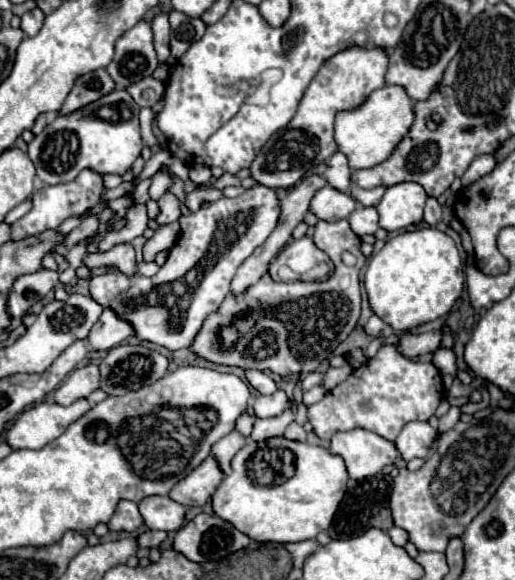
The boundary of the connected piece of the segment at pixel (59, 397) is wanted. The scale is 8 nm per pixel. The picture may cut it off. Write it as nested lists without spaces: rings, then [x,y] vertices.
[[[87,364],[83,368],[73,370],[67,380],[53,392],[53,400],[61,406],[69,406],[79,398],[87,398],[93,390],[99,388],[99,368],[95,364]]]

